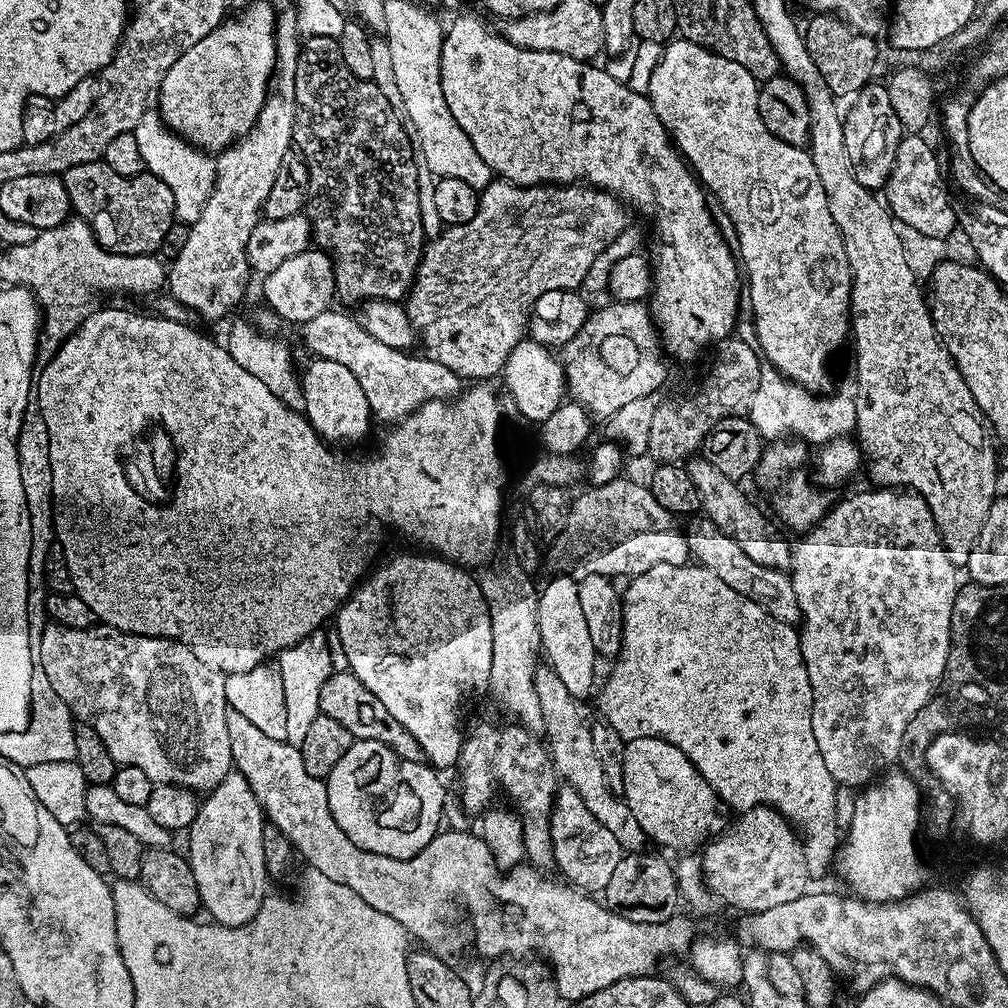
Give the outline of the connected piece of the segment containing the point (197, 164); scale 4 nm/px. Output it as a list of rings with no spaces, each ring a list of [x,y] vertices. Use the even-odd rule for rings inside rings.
[[[156,110],[147,112],[142,122],[138,122],[135,133],[145,169],[153,176],[162,178],[166,186],[170,186],[170,194],[174,194],[176,220],[190,226],[196,221],[198,214],[202,214],[202,206],[206,206],[210,198],[210,190],[216,177],[215,159],[166,127]]]

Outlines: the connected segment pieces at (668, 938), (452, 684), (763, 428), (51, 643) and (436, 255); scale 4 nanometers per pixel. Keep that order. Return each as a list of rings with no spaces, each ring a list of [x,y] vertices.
[[[577,887],[572,892],[556,892],[556,908],[564,912],[564,916],[556,916],[556,924],[564,920],[564,932],[552,936],[556,944],[548,948],[546,960],[552,963],[556,989],[565,1001],[579,1002],[619,980],[655,973],[656,963],[663,956],[687,953],[692,947],[694,931],[690,921],[673,918],[660,924],[643,924],[639,918],[631,920],[631,915],[605,906]]]
[[[404,552],[401,556],[390,557],[376,573],[373,571],[360,584],[348,597],[348,601],[340,607],[340,611],[334,617],[334,629],[342,640],[343,649],[346,650],[351,672],[360,679],[362,686],[366,686],[366,690],[370,690],[370,694],[374,694],[374,698],[382,701],[382,706],[386,706],[386,710],[390,710],[390,714],[394,714],[398,722],[402,722],[402,726],[406,726],[406,730],[410,730],[410,734],[414,734],[414,740],[418,742],[423,759],[431,767],[443,770],[451,764],[453,767],[459,761],[460,750],[464,747],[466,732],[465,729],[460,729],[460,707],[463,706],[464,700],[470,699],[475,692],[482,692],[482,694],[488,692],[493,635],[486,598],[483,597],[483,590],[480,589],[480,580],[471,571],[465,570],[461,565],[453,564],[450,560],[445,560],[435,554],[424,555],[428,556],[411,556],[410,553]]]
[[[766,362],[760,367],[758,391],[754,394],[747,418],[767,441],[775,442],[793,436],[809,445],[823,446],[832,440],[851,435],[857,422],[856,392],[853,387],[838,390],[831,398],[826,397],[785,379]]]
[[[48,622],[45,623],[41,636],[41,666],[43,670],[46,670],[47,677],[50,678],[50,686],[54,686],[54,694],[58,694],[58,698],[62,698],[62,702],[66,702],[66,706],[77,721],[94,726],[94,730],[98,730],[98,738],[102,738],[106,750],[110,750],[110,754],[116,757],[117,765],[138,766],[138,770],[145,772],[146,778],[150,778],[153,785],[175,784],[178,787],[189,788],[196,794],[207,794],[213,788],[217,788],[228,777],[228,773],[233,771],[230,734],[226,730],[226,714],[229,707],[224,685],[225,675],[206,666],[206,662],[202,662],[195,656],[194,650],[190,650],[186,645],[161,636],[135,636],[107,626],[71,628],[65,624]]]
[[[499,178],[493,179],[492,183],[488,184],[480,192],[480,205],[478,206],[478,214],[474,214],[474,218],[470,222],[466,222],[465,224],[453,224],[451,226],[445,227],[443,229],[443,232],[440,233],[439,237],[437,237],[436,239],[429,239],[427,241],[426,247],[421,255],[420,268],[416,272],[416,279],[412,282],[412,289],[409,290],[406,297],[406,311],[410,322],[413,324],[418,333],[419,343],[421,345],[424,343],[425,349],[423,348],[423,351],[426,353],[428,359],[442,362],[442,366],[446,366],[446,370],[454,370],[454,374],[456,376],[459,376],[468,382],[488,382],[493,379],[491,376],[499,377],[501,373],[503,373],[506,358],[510,358],[510,350],[514,350],[519,340],[525,339],[529,317],[533,312],[535,303],[538,302],[538,298],[540,298],[542,294],[545,294],[547,291],[579,289],[581,287],[579,284],[587,278],[588,271],[590,271],[591,268],[595,266],[596,259],[598,259],[599,256],[602,255],[603,252],[606,251],[607,248],[610,247],[611,244],[614,243],[615,240],[623,234],[624,227],[626,227],[628,224],[627,215],[629,216],[629,213],[626,211],[625,205],[621,204],[620,201],[616,199],[616,197],[611,196],[609,192],[603,192],[603,190],[601,190],[600,188],[591,187],[583,182],[577,182],[575,184],[565,184],[563,186],[521,186],[518,184],[510,184],[507,180],[501,180]]]

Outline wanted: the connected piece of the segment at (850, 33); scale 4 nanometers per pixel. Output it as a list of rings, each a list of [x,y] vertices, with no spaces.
[[[816,14],[806,24],[806,39],[810,58],[814,58],[814,66],[826,78],[826,86],[830,86],[832,95],[837,98],[851,97],[861,92],[873,79],[876,72],[876,43],[873,37],[853,29],[846,21],[835,14]]]

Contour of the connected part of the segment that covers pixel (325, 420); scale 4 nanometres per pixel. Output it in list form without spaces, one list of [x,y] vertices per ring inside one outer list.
[[[319,358],[311,362],[313,364],[302,372],[304,415],[308,417],[316,433],[329,445],[358,443],[367,434],[368,427],[374,424],[366,394],[362,394],[362,386],[358,386],[358,378],[354,378],[354,374],[350,374],[350,370],[346,370],[346,366],[341,366],[338,362]]]

